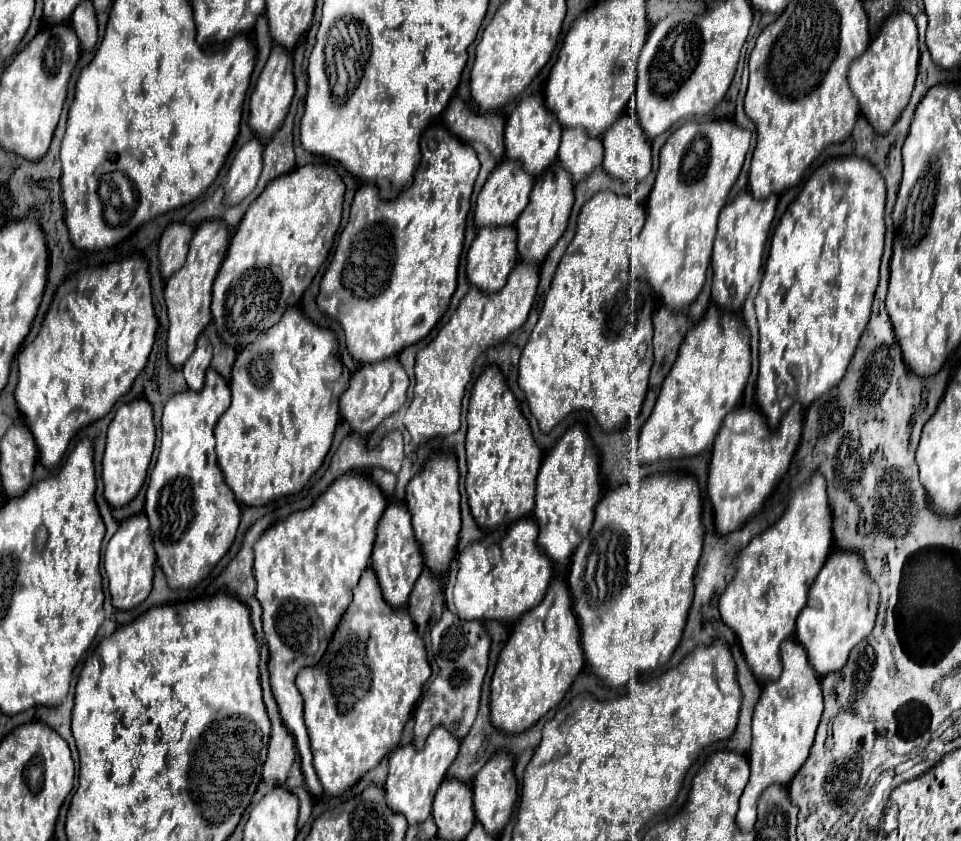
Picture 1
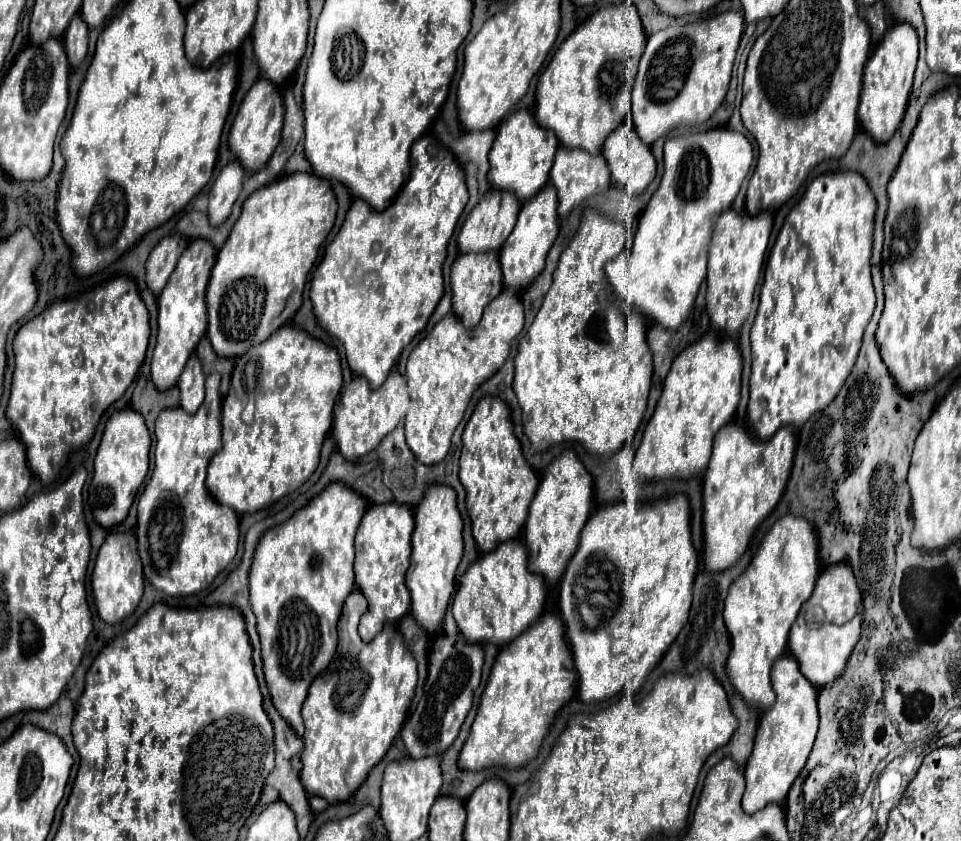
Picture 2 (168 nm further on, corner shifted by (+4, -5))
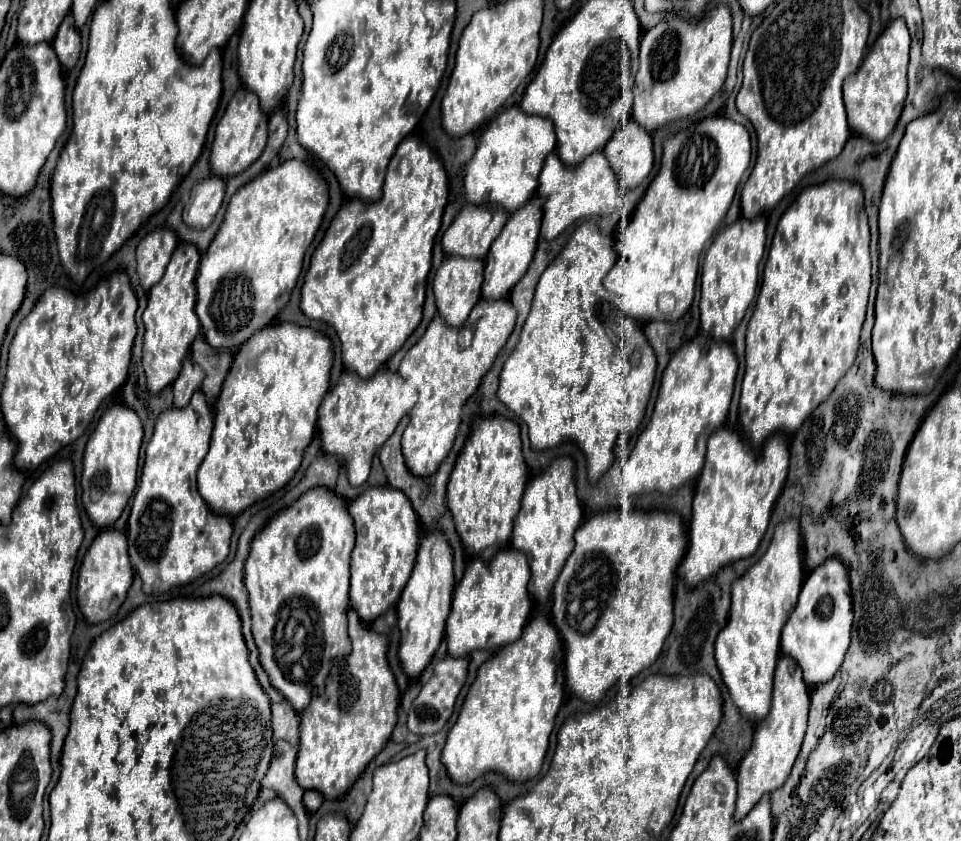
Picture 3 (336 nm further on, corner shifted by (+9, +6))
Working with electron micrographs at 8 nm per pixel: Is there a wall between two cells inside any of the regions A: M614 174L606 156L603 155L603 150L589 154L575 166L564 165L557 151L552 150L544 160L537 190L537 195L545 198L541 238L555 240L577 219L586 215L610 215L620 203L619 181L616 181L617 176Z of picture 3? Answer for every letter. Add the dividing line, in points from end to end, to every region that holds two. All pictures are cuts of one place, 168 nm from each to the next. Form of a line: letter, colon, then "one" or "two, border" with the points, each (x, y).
A: one

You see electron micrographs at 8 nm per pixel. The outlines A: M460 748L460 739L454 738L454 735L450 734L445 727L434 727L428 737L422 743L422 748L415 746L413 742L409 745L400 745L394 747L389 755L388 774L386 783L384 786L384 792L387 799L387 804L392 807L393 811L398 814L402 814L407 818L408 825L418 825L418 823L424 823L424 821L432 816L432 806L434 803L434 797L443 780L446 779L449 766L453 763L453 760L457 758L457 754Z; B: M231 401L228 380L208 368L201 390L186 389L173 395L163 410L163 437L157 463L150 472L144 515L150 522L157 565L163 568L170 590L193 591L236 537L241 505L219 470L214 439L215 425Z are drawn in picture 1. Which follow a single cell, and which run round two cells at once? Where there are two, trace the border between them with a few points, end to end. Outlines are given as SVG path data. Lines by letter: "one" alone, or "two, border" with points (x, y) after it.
A: one
B: one

